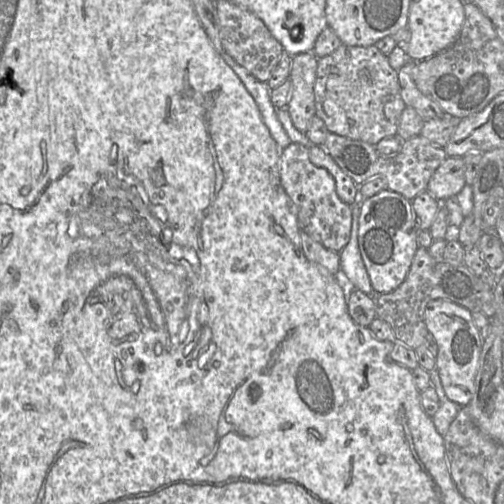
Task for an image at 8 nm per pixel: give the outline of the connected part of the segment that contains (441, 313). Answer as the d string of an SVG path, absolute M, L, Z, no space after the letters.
M437 299L428 302L424 321L438 347L436 368L446 396L461 407L468 406L475 392L475 380L484 341L474 324L471 312L448 300Z

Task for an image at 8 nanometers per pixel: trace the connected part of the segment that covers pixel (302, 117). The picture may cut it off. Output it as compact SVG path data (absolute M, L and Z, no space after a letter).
M303 52L292 57L289 80L292 93L286 106L294 126L306 133L315 115L314 83L318 58L313 52Z

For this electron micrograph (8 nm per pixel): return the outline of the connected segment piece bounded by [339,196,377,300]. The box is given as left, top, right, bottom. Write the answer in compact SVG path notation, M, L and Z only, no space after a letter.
M357 199L351 205L352 228L348 244L339 252L340 269L345 272L353 286L376 300L377 293L374 291L369 274L363 262L359 244L358 229L362 199Z

